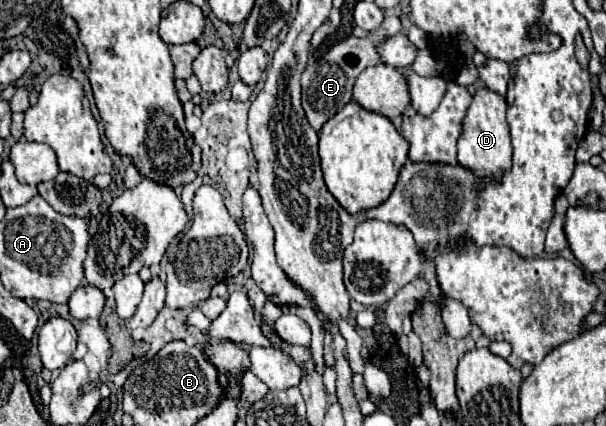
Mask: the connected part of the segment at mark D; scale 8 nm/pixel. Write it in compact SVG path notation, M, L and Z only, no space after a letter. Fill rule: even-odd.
M483 87L473 93L473 101L467 109L463 131L457 141L457 161L471 169L483 183L489 181L489 177L499 177L503 171L507 171L511 165L511 139L509 139L509 127L505 121L505 109L507 103L499 93L493 93L491 89Z

